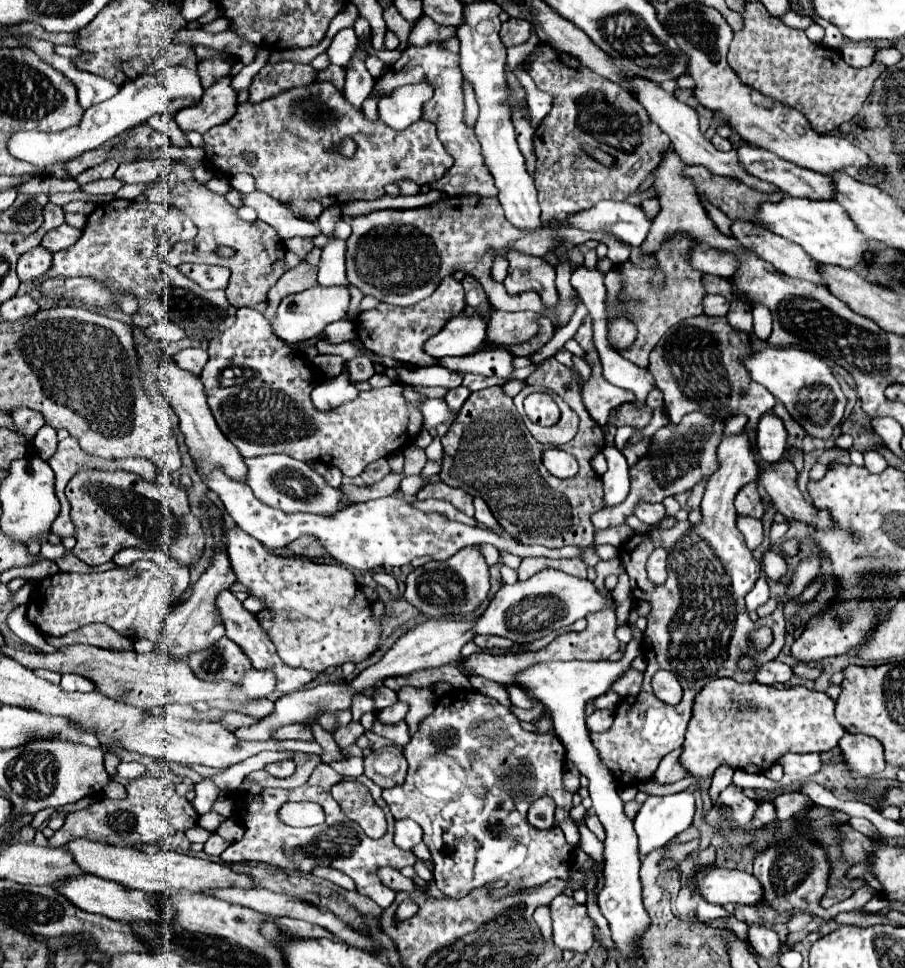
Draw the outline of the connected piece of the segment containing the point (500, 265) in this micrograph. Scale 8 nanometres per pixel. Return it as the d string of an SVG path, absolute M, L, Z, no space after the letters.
M495 256L495 258L493 258L491 274L493 274L493 278L495 278L497 282L503 282L503 280L505 280L505 276L507 276L507 268L509 268L507 258L503 258L503 256Z

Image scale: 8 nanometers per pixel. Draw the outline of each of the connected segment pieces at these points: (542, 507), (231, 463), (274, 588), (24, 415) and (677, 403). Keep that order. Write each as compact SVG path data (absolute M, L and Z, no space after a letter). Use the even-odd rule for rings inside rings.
M547 358L537 366L529 380L555 390L569 402L569 406L575 406L575 412L581 418L579 432L573 442L561 448L575 454L579 472L567 480L559 480L549 474L541 464L545 444L539 444L529 434L513 404L513 398L499 386L491 386L473 392L467 398L455 418L455 424L443 436L445 456L439 476L445 484L483 498L499 526L521 544L543 544L547 548L563 548L567 544L591 546L595 530L591 524L591 514L603 508L603 482L593 472L591 458L603 450L605 434L581 404L579 382L573 370L559 364L555 358Z
M159 360L155 364L155 374L161 380L161 388L169 396L175 414L179 416L181 432L185 434L185 442L189 446L189 452L191 452L193 460L197 460L201 464L201 472L207 474L215 466L221 466L225 470L225 474L229 474L235 480L245 482L247 466L243 462L243 456L239 454L235 444L231 444L225 438L225 434L221 434L221 430L215 426L213 414L211 414L211 410L209 410L209 406L205 402L205 392L203 392L201 380L191 378L191 374L187 374L185 370L179 370L179 366L173 364L173 360Z
M241 528L227 530L227 552L237 582L245 584L251 596L267 604L267 610L259 612L257 620L275 642L277 654L287 666L303 666L321 674L345 662L357 664L377 648L387 616L373 616L367 596L345 566L275 556Z
M21 406L21 408L15 410L13 420L15 420L17 428L23 432L23 436L25 436L27 440L31 440L33 432L37 432L37 430L45 424L45 418L43 418L41 412L31 410L31 408L25 408L25 406Z
M695 316L685 320L685 334L669 334L649 354L649 372L655 378L657 388L665 394L665 408L673 424L681 422L691 410L703 410L703 414L715 414L721 418L747 414L749 436L755 440L757 420L763 412L775 406L773 394L751 380L745 366L739 362L741 356L751 354L747 334L733 328L727 318Z

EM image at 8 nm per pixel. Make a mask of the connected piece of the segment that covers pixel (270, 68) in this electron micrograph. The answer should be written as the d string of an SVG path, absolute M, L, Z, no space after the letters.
M277 62L277 64L267 64L263 66L263 70L259 70L259 74L253 78L251 86L249 86L249 100L251 102L261 102L263 98L271 98L283 90L295 88L299 86L301 80L301 72L311 72L309 68L295 64L295 62Z

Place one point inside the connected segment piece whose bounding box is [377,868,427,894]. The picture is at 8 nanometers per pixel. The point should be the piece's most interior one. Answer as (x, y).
(391, 878)

